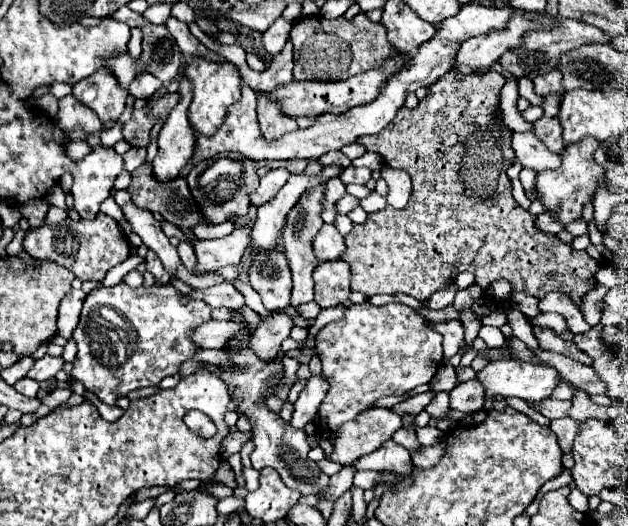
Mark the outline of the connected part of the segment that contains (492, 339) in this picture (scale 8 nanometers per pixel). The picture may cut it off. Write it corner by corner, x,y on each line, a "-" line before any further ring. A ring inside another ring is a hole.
482,327
482,329
478,331
478,337
480,337
482,341
486,341
486,345
491,348
504,345
506,340
505,336
497,327

